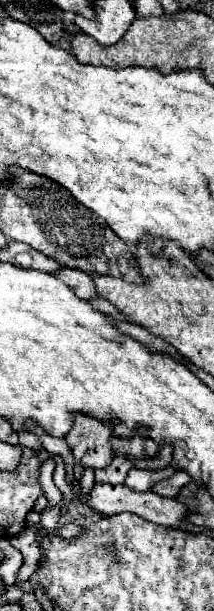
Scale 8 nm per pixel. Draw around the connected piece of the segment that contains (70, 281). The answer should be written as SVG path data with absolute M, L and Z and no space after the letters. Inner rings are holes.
M64 267L60 273L56 273L58 277L62 277L62 281L66 285L70 285L70 289L80 297L80 299L96 299L96 285L94 285L94 277L84 273L84 271L76 271L76 269L68 269Z

